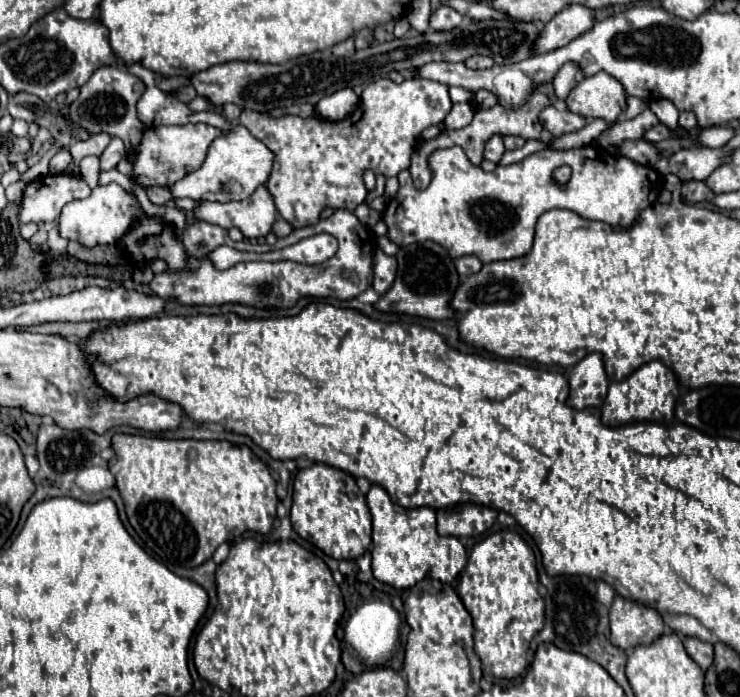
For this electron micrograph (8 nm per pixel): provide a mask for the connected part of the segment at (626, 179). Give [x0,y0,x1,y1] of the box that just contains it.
[382,145,656,263]

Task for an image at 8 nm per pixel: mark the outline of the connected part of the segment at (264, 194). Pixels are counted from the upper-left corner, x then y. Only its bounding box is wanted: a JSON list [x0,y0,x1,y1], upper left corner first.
[194,187,278,237]

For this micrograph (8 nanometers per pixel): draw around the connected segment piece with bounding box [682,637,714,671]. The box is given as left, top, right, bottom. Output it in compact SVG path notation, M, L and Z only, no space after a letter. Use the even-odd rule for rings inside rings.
M682 637L682 643L684 643L686 653L702 667L702 671L706 671L712 665L714 651L712 651L710 643L704 643L704 641L692 639L692 637Z

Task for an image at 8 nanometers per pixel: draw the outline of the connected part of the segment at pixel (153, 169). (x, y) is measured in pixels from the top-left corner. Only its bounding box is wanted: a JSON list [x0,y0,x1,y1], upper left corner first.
[132,123,222,187]

